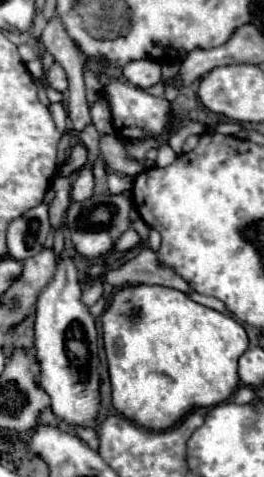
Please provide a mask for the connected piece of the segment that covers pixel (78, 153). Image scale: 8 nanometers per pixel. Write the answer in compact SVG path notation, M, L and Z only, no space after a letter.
M73 144L71 152L69 152L69 158L67 158L67 162L63 164L61 172L63 172L65 176L69 176L73 170L81 170L81 168L85 166L85 162L87 162L87 148L85 148L83 144Z

